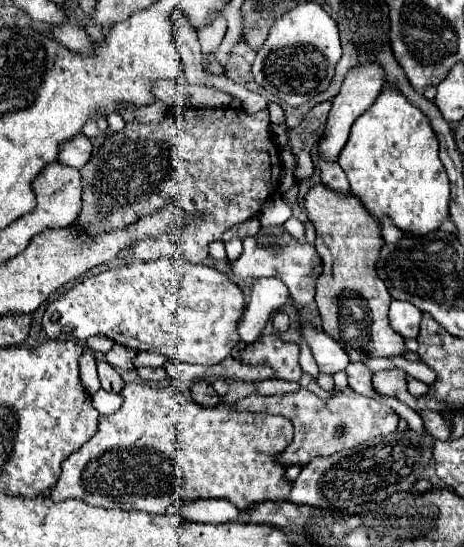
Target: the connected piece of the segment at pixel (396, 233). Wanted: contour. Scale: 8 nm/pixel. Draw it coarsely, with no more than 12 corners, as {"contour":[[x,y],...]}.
{"contour":[[388,217],[382,221],[386,244],[399,242],[404,233]]}

